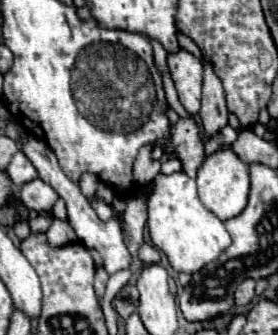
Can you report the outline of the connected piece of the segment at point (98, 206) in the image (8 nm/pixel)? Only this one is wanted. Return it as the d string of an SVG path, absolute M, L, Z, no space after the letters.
M91 199L91 205L93 205L93 209L97 211L97 215L99 215L99 219L101 221L109 221L111 217L113 217L113 211L111 211L111 207L107 205L107 203L103 203L103 201L99 201L99 199Z

